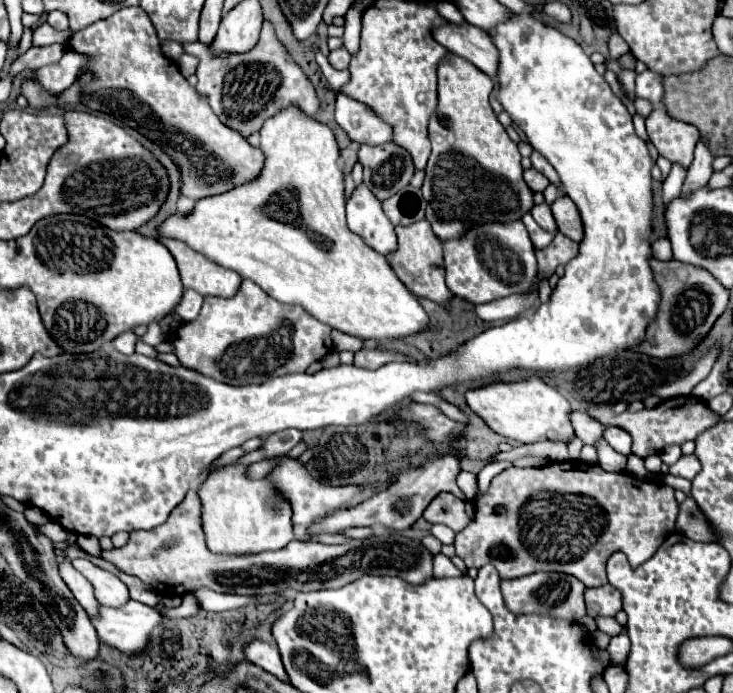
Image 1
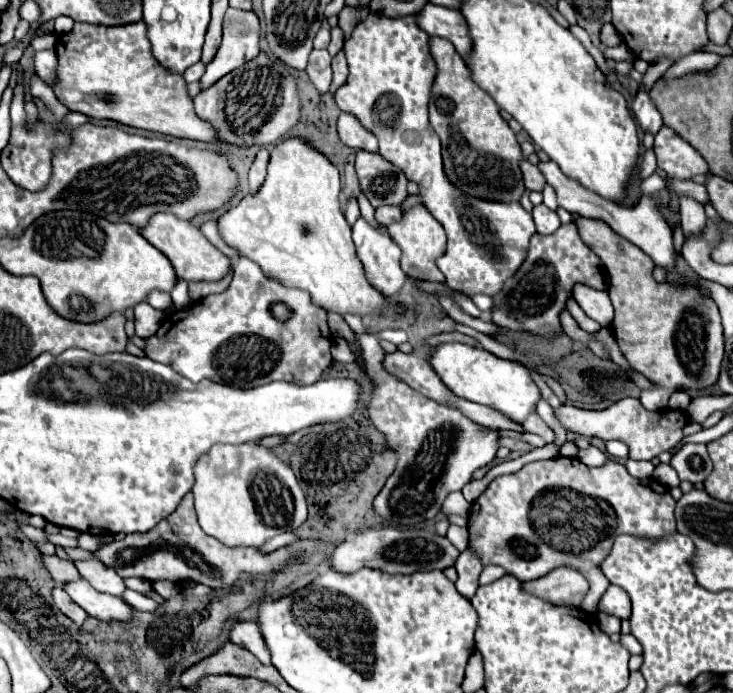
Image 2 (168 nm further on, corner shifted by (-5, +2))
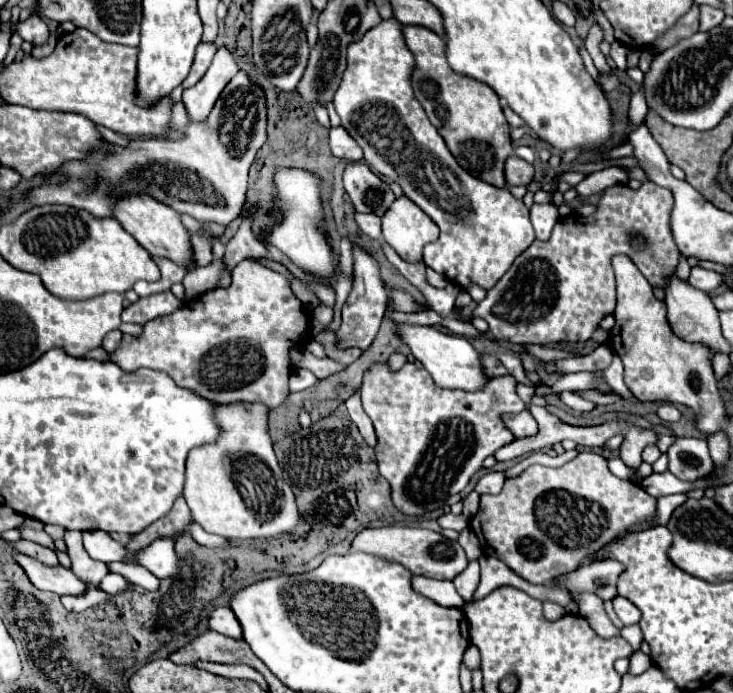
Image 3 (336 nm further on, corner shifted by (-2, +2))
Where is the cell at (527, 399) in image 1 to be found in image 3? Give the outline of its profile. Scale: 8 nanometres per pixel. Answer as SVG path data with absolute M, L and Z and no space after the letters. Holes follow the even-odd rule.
M399 325L397 333L409 345L411 353L423 367L431 373L433 381L443 389L461 389L461 391L477 391L485 389L489 377L485 375L481 355L473 349L473 345L459 335L447 335L433 327L415 327L415 325Z

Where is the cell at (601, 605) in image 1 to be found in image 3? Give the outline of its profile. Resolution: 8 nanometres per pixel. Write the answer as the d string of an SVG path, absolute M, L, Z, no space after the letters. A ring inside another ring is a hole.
M617 595L613 599L613 609L615 609L617 617L623 621L623 625L633 625L633 623L639 623L639 619L641 619L641 611L621 595Z

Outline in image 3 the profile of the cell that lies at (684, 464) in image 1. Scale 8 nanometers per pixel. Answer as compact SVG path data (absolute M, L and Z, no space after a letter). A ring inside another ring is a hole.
M679 437L667 451L669 471L681 481L695 481L713 471L713 461L705 439Z

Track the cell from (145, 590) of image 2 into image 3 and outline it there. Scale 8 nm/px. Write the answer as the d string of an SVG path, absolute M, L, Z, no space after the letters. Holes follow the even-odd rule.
M109 573L105 579L103 579L103 583L101 583L101 587L99 589L103 589L103 591L107 591L107 593L119 593L119 591L125 591L125 587L129 587L129 579L125 579L123 575L119 575L119 573Z

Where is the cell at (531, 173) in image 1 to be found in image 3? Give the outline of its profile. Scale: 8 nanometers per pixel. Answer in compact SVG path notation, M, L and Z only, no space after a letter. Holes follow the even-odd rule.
M511 155L505 163L505 179L509 181L509 185L529 185L533 181L535 169L531 163Z

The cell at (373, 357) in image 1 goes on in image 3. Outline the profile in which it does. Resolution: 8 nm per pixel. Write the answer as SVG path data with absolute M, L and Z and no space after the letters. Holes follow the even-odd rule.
M521 411L521 413L505 413L503 417L505 425L509 425L511 433L515 433L515 437L529 437L537 433L537 421L531 417L529 411Z

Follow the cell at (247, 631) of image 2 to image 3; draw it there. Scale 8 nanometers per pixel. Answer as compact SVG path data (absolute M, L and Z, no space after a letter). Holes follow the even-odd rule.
M217 607L209 615L209 629L233 639L241 639L241 623L237 621L237 617L233 617L229 607Z

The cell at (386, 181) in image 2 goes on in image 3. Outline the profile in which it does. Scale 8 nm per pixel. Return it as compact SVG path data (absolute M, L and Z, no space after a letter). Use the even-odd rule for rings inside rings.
M365 161L349 163L343 175L343 183L359 213L383 215L395 201L393 191L389 191L389 183L375 175L369 165L365 165Z

